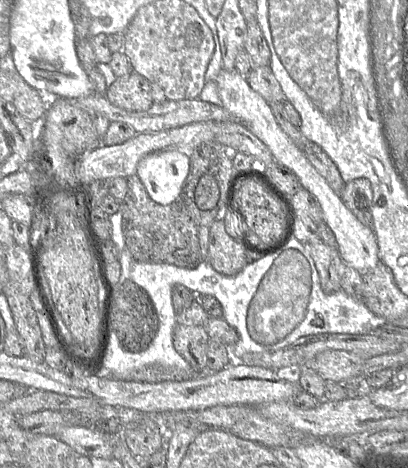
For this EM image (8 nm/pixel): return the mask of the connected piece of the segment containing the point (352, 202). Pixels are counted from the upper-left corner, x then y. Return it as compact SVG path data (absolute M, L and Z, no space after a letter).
M357 179L345 183L340 197L363 224L372 227L370 208L373 194L367 180Z

